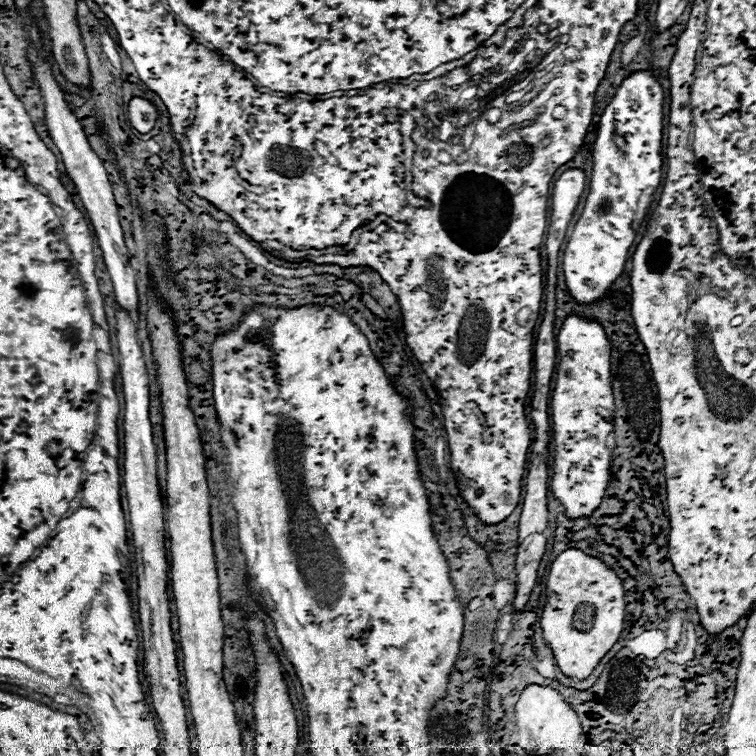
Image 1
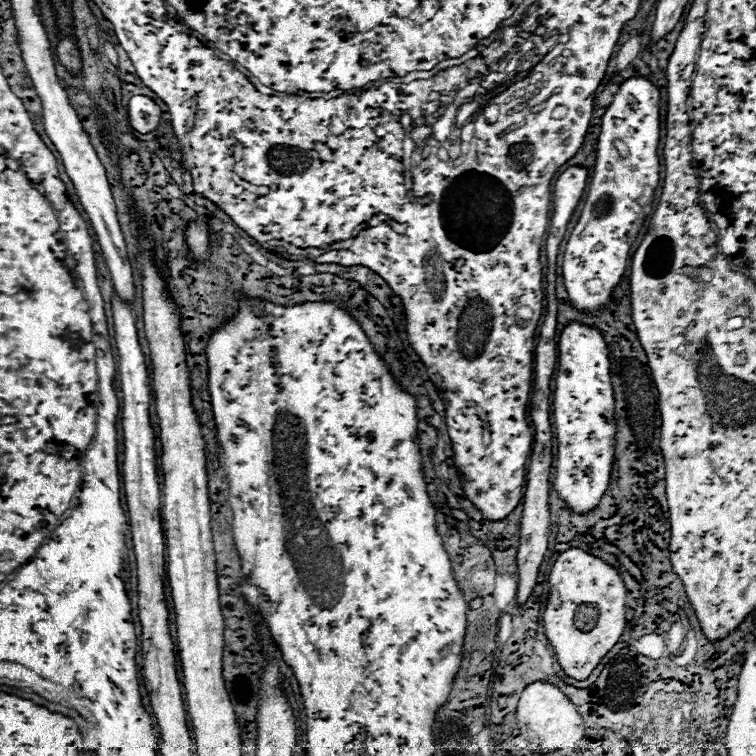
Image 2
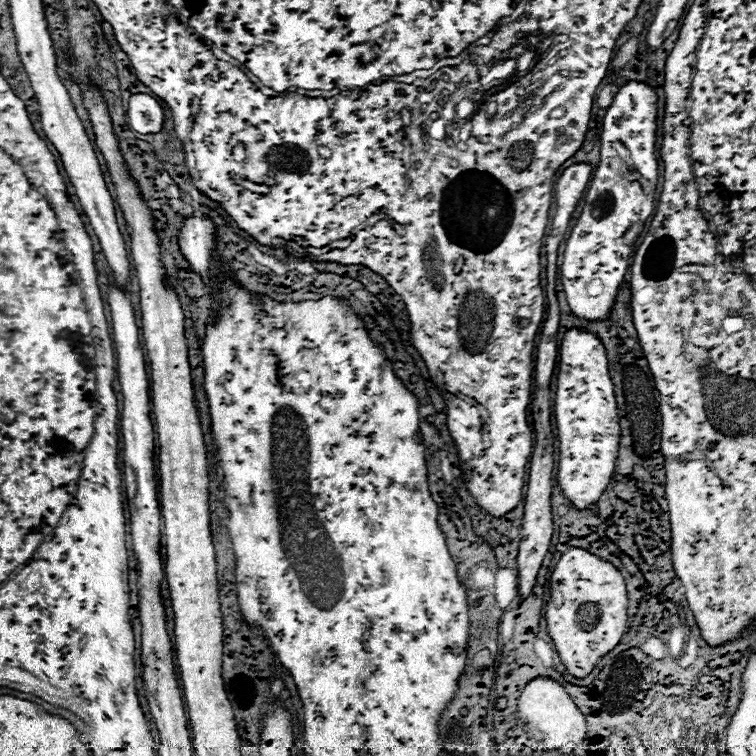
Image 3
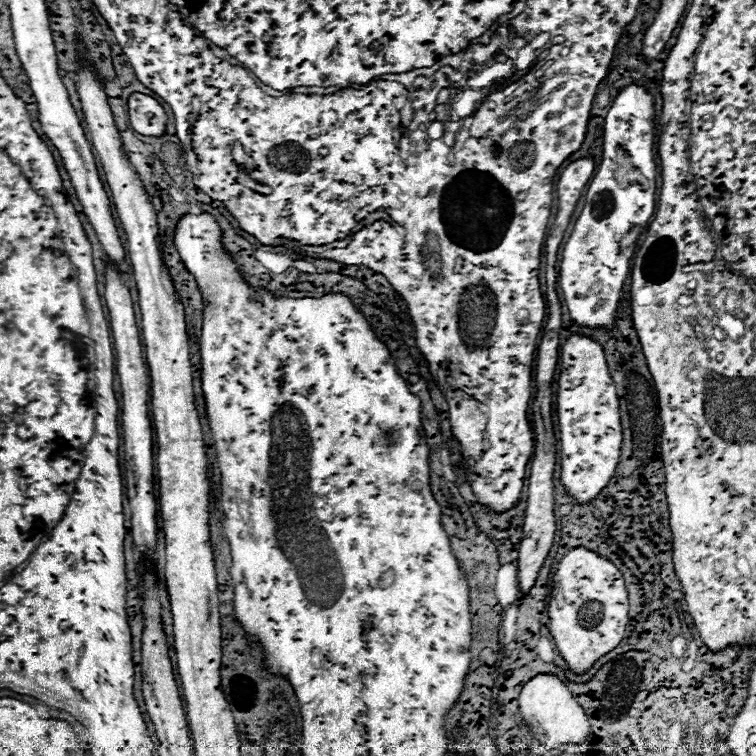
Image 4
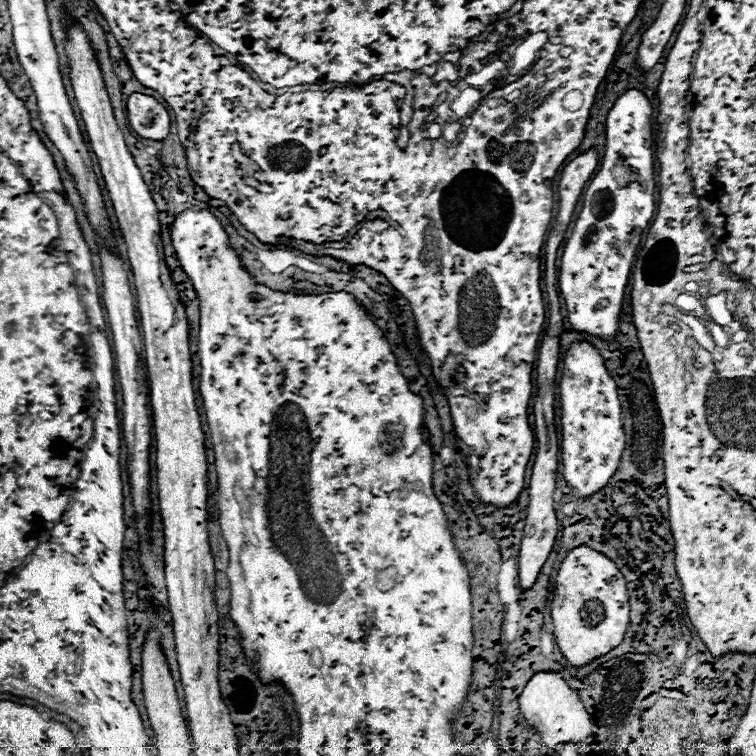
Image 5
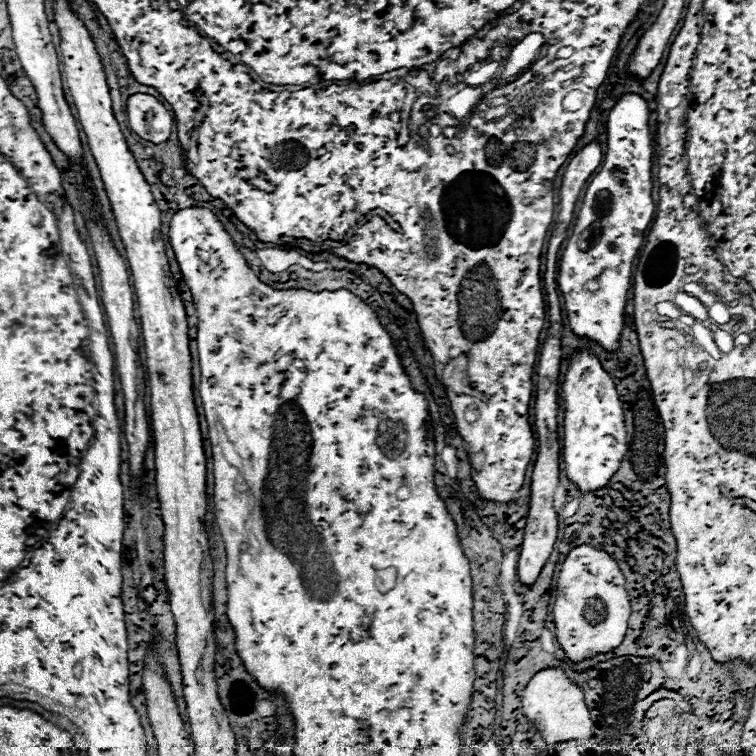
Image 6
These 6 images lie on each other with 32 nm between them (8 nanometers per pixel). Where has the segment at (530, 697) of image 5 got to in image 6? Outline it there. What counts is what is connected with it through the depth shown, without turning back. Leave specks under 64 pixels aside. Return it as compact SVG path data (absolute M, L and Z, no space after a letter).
M546 668L532 676L522 694L522 712L534 724L534 728L540 732L548 746L578 742L592 736L594 724L584 704L582 688L574 686L560 668Z

